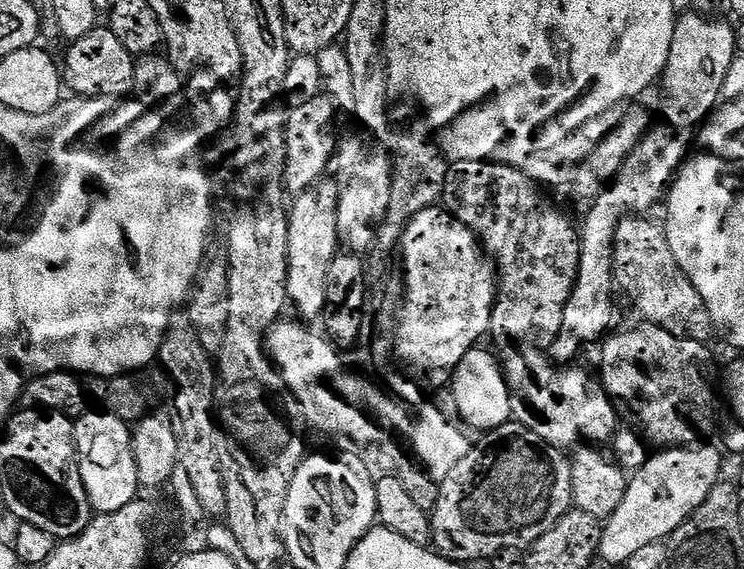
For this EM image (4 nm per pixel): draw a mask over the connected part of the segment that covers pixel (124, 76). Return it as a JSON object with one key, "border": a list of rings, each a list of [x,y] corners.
{"border":[[[97,26],[89,32],[81,32],[68,48],[64,60],[62,56],[62,80],[69,93],[80,98],[128,98],[132,96],[136,60],[114,38],[111,28]]]}

